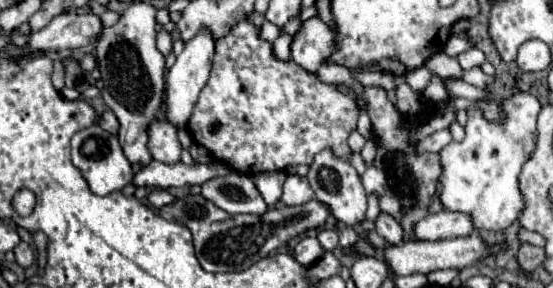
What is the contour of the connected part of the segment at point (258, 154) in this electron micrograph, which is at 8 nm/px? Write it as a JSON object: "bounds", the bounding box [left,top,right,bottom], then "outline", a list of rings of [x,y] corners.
{"bounds":[188,20,358,174],"outline":[[[248,20],[238,22],[228,36],[216,42],[216,56],[212,62],[212,72],[206,86],[200,92],[194,114],[188,122],[188,130],[196,144],[204,146],[216,160],[228,164],[240,174],[256,174],[270,170],[286,170],[296,164],[310,166],[314,156],[330,148],[338,158],[348,160],[352,150],[348,146],[348,136],[356,130],[358,106],[346,96],[336,84],[326,84],[316,72],[304,70],[300,64],[290,60],[280,60],[272,52],[272,44],[260,38],[260,30]]]}

